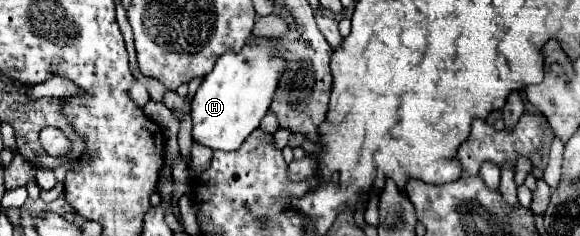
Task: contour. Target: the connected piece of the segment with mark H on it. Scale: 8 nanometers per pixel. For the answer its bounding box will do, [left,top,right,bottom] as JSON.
[191,36,285,150]

